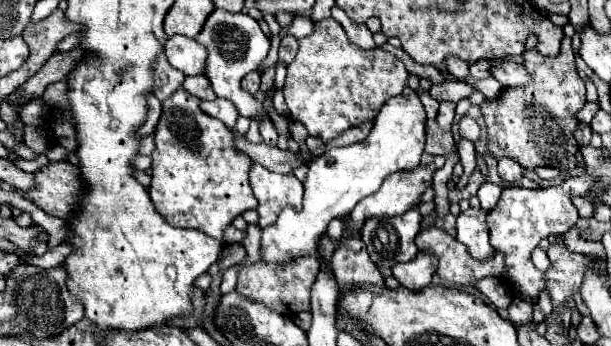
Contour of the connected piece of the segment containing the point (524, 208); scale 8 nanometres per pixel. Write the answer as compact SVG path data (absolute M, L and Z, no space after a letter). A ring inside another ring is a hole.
M586 174L571 176L561 186L553 186L553 188L527 190L527 188L509 186L503 190L495 210L487 214L487 226L491 230L491 246L505 254L509 278L517 284L515 292L521 298L537 300L545 284L543 272L537 270L531 262L531 250L539 244L541 238L549 234L565 234L577 224L579 214L577 214L577 208L571 204L571 197L585 195L594 184L595 180Z

